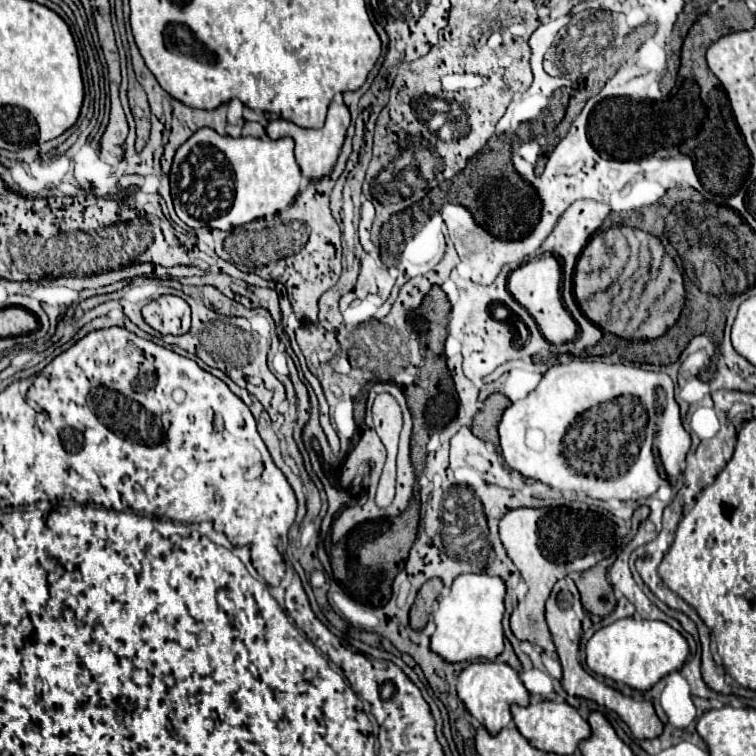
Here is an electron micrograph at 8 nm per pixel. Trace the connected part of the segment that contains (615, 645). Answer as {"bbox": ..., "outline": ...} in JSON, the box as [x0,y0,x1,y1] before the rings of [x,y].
{"bbox":[586,617,686,691],"outline":[[[634,617],[618,619],[612,625],[602,627],[586,643],[586,663],[594,673],[618,683],[626,683],[638,691],[648,691],[660,677],[682,669],[686,655],[686,639],[668,623]]]}

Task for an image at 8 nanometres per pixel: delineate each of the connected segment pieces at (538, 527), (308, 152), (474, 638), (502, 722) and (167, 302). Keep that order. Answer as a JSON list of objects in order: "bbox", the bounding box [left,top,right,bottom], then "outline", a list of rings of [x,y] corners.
[{"bbox":[500,507,616,657],"outline":[[[518,507],[502,517],[500,539],[506,547],[508,557],[514,561],[528,585],[526,597],[518,603],[510,617],[510,629],[520,641],[530,641],[556,657],[544,621],[544,603],[560,577],[566,577],[572,571],[588,571],[602,559],[616,553],[616,525],[606,515],[578,511],[570,507]]]},{"bbox":[266,101,350,181],"outline":[[[332,101],[330,107],[328,107],[328,117],[326,117],[326,123],[322,129],[300,129],[298,125],[290,123],[290,121],[284,121],[284,119],[276,119],[276,121],[270,121],[268,127],[266,127],[266,135],[270,139],[282,139],[282,137],[292,137],[294,143],[296,143],[296,161],[302,169],[302,175],[308,177],[310,181],[320,181],[322,177],[330,175],[334,165],[336,165],[336,159],[340,155],[340,149],[344,145],[344,137],[346,137],[346,129],[350,125],[350,111],[344,103],[336,103]]]},{"bbox":[430,575,504,663],"outline":[[[460,575],[454,579],[448,595],[440,597],[434,607],[436,631],[430,641],[430,649],[450,663],[474,661],[474,659],[494,659],[504,649],[504,583],[494,575]]]},{"bbox":[456,663,528,735],"outline":[[[472,663],[468,665],[456,681],[456,691],[468,713],[486,727],[490,735],[498,735],[510,721],[510,705],[518,703],[522,707],[528,705],[528,691],[520,683],[518,673],[506,663]]]},{"bbox":[142,295,190,335],"outline":[[[162,295],[142,309],[144,321],[162,335],[184,335],[190,329],[190,305],[178,295]]]}]

